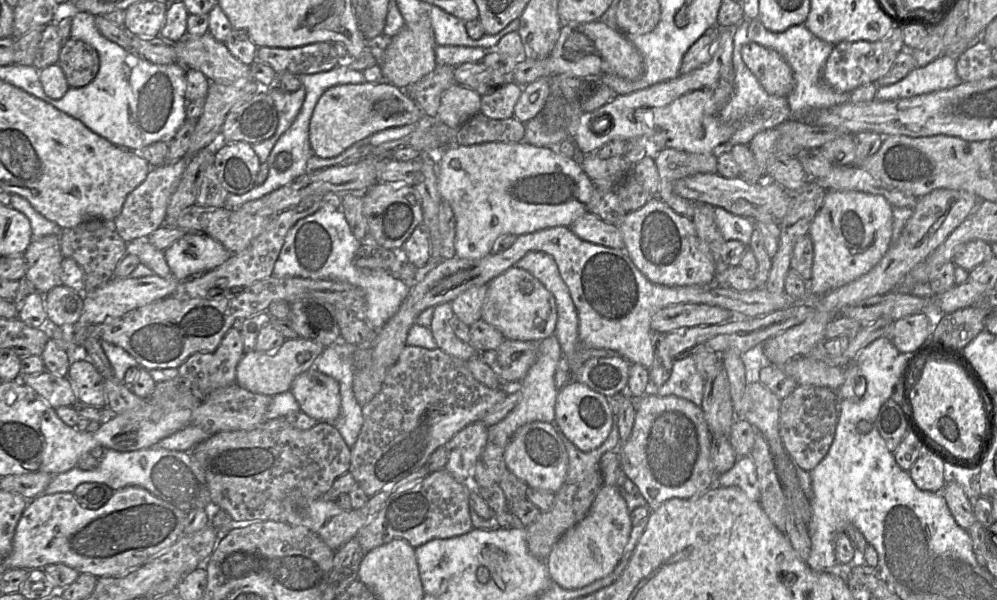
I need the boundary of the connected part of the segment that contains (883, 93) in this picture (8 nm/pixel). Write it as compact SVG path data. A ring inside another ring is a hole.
M942 55L924 67L915 67L897 83L878 86L875 99L892 101L956 87L962 83L956 72L956 60Z

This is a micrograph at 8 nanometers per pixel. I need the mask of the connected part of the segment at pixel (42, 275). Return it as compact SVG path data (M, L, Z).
M47 235L33 239L23 256L27 264L25 280L32 285L34 291L45 294L55 286L61 285L61 262L64 256L60 250L60 235Z

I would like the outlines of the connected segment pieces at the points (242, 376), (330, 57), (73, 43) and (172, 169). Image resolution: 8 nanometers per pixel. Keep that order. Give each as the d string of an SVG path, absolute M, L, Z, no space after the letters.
M298 337L286 339L278 349L271 352L253 350L244 353L236 368L236 383L250 392L271 397L289 391L300 374L314 367L315 360L324 349L319 343Z
M317 42L294 48L258 47L256 59L272 67L278 74L289 72L295 75L329 71L342 62L329 42Z
M69 38L62 44L57 64L62 69L69 87L88 85L99 70L97 51L82 40Z
M185 156L174 163L152 167L145 180L127 195L120 214L113 221L118 235L124 242L148 238L152 232L164 225L169 200L190 159Z

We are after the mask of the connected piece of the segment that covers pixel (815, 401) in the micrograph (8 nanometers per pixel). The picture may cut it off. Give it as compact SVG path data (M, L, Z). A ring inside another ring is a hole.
M797 386L782 400L780 408L780 436L783 445L799 469L811 472L827 455L838 422L838 397L834 390L819 386Z

